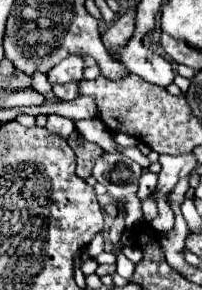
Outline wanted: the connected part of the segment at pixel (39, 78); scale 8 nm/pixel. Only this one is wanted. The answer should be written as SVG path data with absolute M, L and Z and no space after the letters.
M35 72L31 76L34 89L43 94L46 99L46 103L54 103L60 101L60 99L53 93L52 87L48 82L46 74Z

